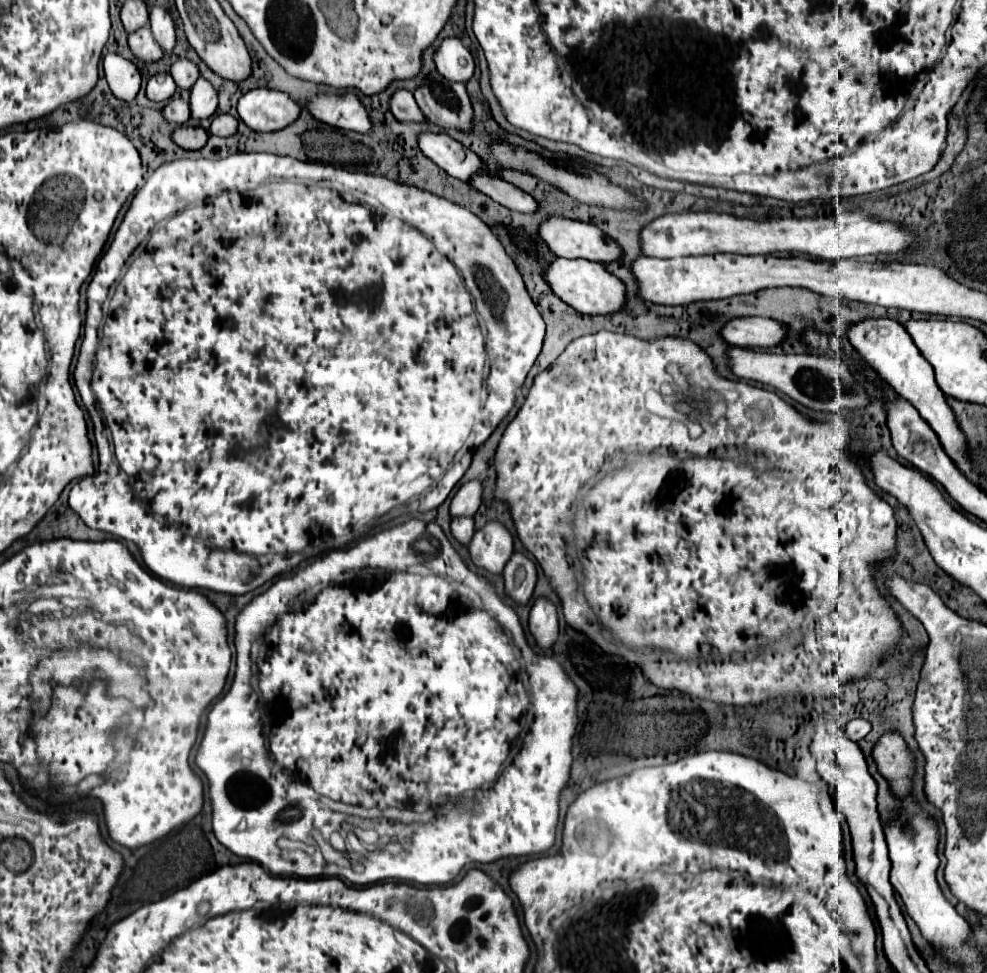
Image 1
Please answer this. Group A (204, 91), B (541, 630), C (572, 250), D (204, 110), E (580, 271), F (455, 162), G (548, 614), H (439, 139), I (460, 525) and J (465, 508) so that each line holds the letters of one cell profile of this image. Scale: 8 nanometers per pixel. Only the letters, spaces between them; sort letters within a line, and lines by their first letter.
A D
B G
C
E
F H
I
J

